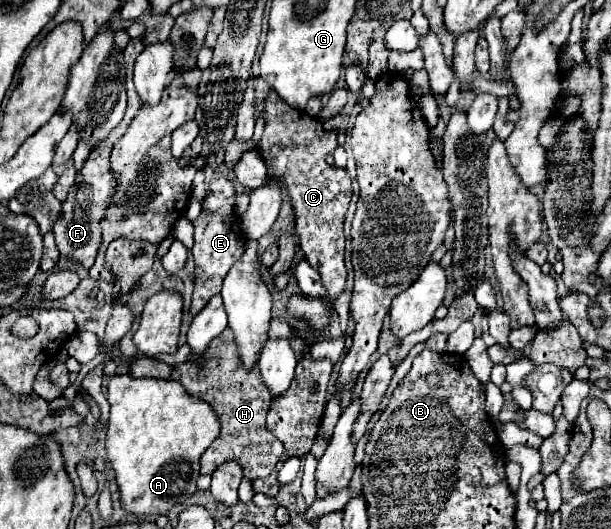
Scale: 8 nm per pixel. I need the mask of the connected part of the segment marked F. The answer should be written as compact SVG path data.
M131 39L129 45L123 49L123 59L125 59L125 69L127 69L127 83L129 83L129 99L127 99L127 113L123 117L123 121L113 129L111 137L107 137L107 141L103 141L103 145L99 145L99 149L93 149L89 153L89 157L85 159L83 167L77 171L77 177L75 177L75 185L71 187L71 193L67 195L67 201L63 201L63 211L61 211L61 217L55 221L53 225L53 233L55 233L55 241L57 241L57 247L61 251L61 255L65 255L69 261L73 263L81 263L85 267L91 267L95 263L95 257L97 257L97 251L101 247L101 221L107 213L107 209L111 207L111 197L115 195L115 189L117 189L117 177L111 169L111 149L113 145L123 137L123 133L127 131L129 123L133 121L133 117L137 115L139 107L141 107L141 101L135 93L135 87L133 87L133 81L131 81L131 71L133 71L133 63L135 63L135 57L145 49L145 43L143 39Z

